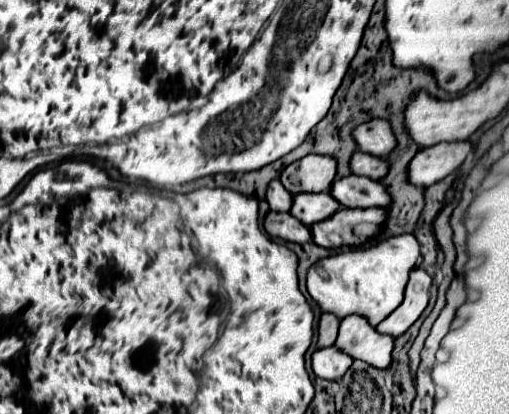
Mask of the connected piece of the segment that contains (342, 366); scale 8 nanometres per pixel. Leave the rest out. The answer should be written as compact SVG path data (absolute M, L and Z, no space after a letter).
M335 345L317 349L313 353L313 373L321 379L337 381L341 375L345 375L345 371L349 369L351 363L353 363L353 359L347 353L343 353L341 349L337 349Z

